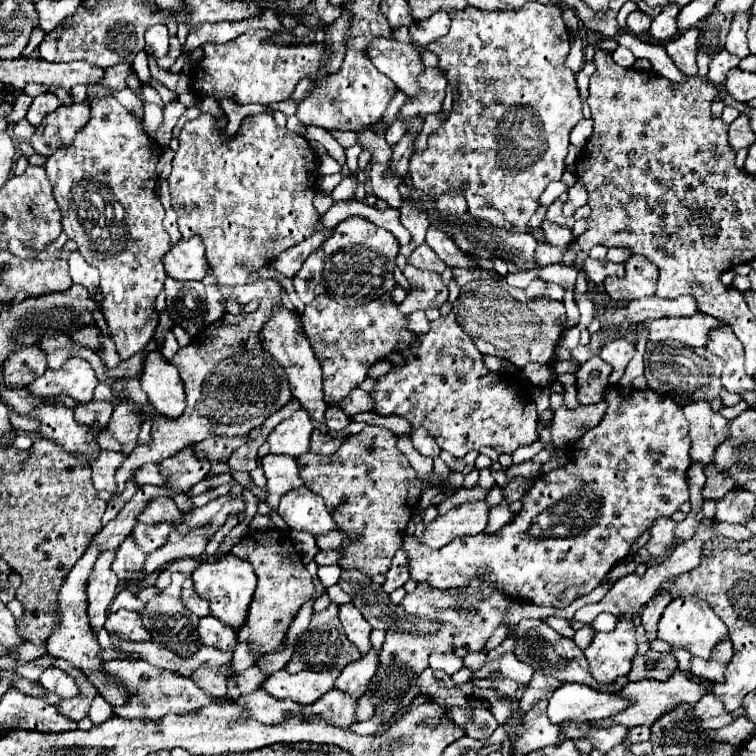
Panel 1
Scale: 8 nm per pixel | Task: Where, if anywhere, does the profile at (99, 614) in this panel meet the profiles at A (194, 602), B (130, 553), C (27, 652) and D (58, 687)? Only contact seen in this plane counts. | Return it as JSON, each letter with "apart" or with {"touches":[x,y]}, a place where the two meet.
{"A":"apart","B":{"touches":[113,571]},"C":"apart","D":"apart"}

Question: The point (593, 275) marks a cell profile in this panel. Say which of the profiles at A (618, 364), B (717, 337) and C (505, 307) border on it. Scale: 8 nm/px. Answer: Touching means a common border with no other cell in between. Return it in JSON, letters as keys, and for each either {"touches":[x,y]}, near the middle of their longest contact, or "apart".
{"A":"apart","B":"apart","C":"apart"}

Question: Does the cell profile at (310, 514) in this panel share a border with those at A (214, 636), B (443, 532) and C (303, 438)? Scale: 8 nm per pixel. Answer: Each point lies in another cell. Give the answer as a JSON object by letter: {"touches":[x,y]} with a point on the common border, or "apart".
{"A":"apart","B":"apart","C":"apart"}

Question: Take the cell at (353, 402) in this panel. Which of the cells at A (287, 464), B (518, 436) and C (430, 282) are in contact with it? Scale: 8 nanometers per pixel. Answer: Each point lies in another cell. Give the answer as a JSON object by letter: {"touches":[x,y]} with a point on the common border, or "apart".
{"A":"apart","B":{"touches":[372,402]},"C":"apart"}

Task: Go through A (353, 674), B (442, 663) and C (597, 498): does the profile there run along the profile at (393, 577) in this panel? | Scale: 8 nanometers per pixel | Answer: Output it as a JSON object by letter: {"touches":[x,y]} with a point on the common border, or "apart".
{"A":"apart","B":"apart","C":{"touches":[407,561]}}

